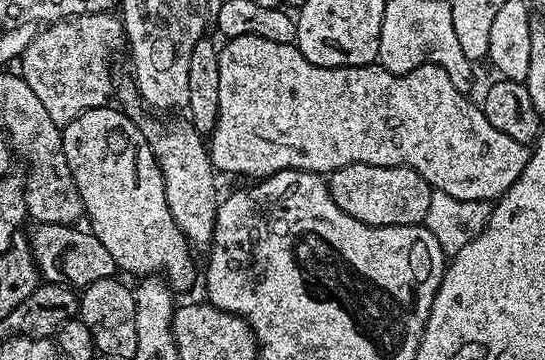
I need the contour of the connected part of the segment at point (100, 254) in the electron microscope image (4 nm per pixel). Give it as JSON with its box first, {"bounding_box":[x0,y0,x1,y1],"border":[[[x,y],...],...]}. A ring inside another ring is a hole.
{"bounding_box":[27,222,118,288],"border":[[[42,222],[36,223],[32,228],[34,230],[27,234],[29,247],[37,261],[38,275],[45,282],[84,288],[95,284],[95,280],[107,280],[118,273],[115,260],[111,260],[111,252],[107,252],[107,248],[103,248],[103,244],[99,244],[97,237],[88,229],[77,224],[64,226]]]}

